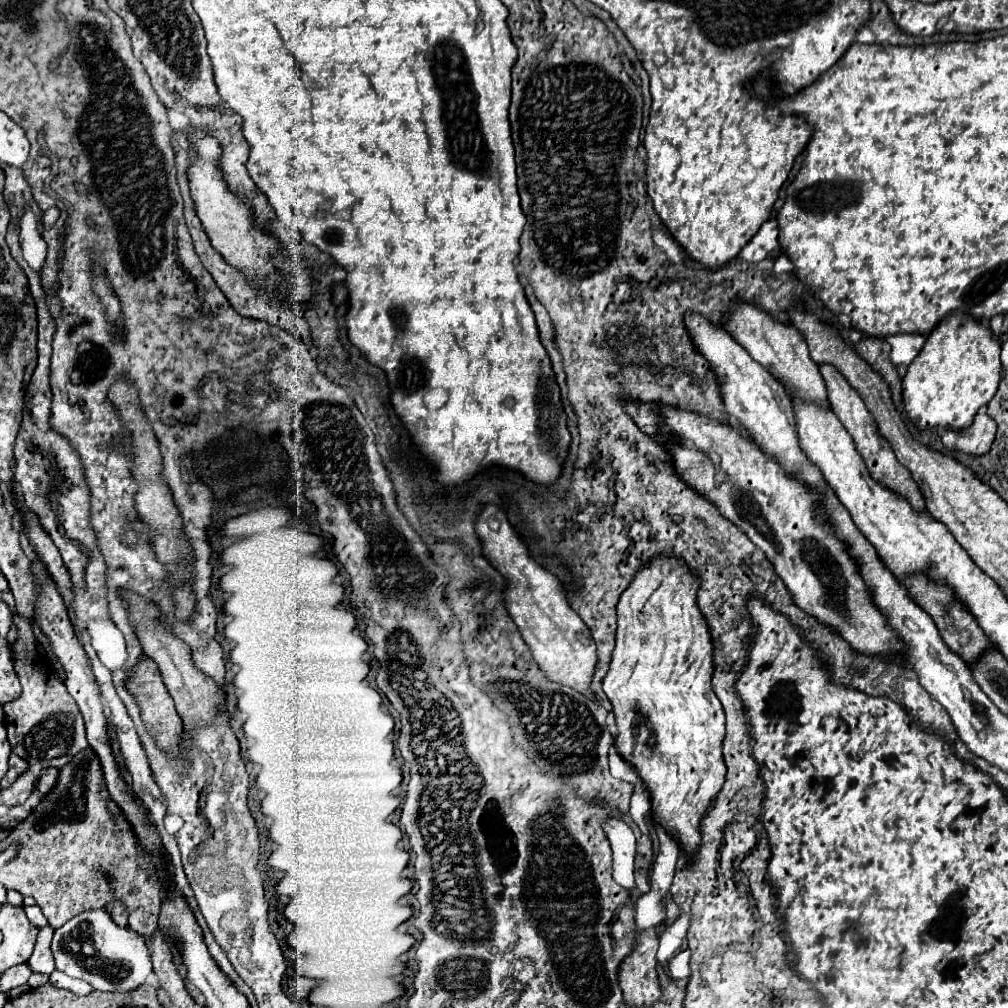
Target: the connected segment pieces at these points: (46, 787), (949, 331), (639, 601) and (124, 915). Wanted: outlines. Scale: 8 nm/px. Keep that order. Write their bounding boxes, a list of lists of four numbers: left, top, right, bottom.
[[35,768,59,796],[903,312,1001,428],[603,554,725,852],[105,900,129,928]]

